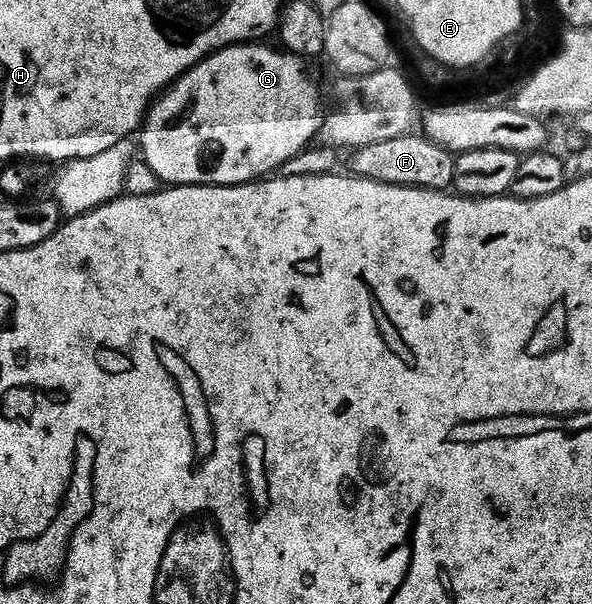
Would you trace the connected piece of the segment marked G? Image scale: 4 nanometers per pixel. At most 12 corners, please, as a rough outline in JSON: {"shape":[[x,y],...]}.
{"shape":[[300,57],[200,60],[153,101],[165,186],[272,177],[324,124]]}

